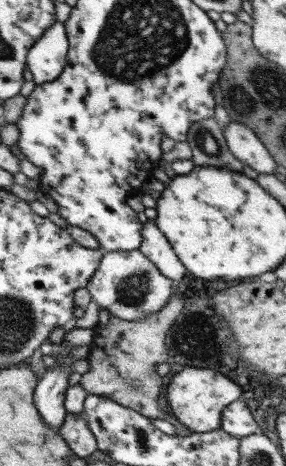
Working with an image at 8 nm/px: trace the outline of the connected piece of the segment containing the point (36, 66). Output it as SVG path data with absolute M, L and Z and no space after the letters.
M55 22L52 27L28 50L26 65L36 84L53 81L67 66L68 38L64 24Z

